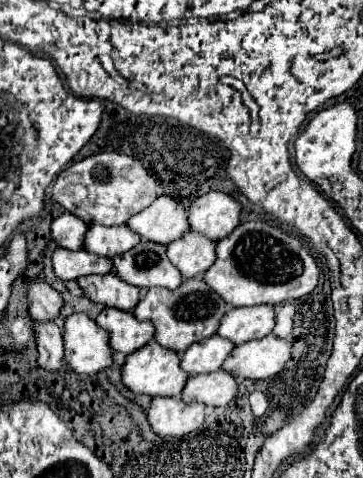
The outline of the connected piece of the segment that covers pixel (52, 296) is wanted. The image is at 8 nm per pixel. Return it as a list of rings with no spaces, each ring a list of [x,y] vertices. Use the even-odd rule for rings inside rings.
[[[34,280],[28,286],[28,302],[30,302],[30,316],[36,322],[54,322],[58,320],[64,308],[60,292],[56,292],[42,280]]]

